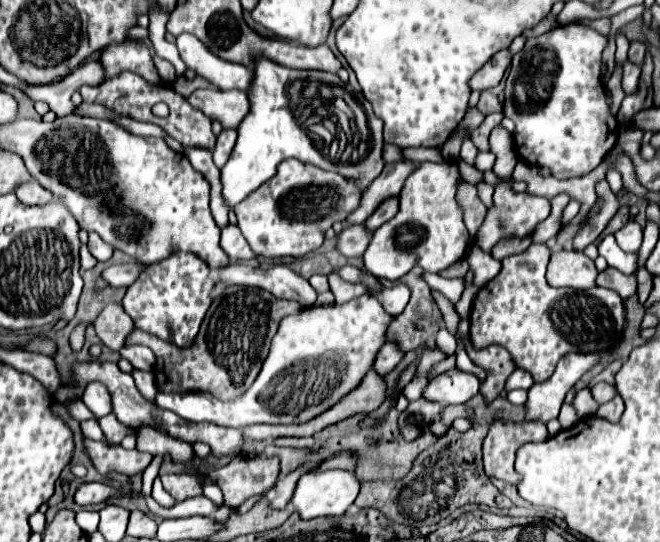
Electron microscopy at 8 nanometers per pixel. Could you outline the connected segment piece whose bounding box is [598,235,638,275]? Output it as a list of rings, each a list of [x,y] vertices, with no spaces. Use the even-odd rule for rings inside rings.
[[[608,235],[598,245],[598,253],[608,261],[610,267],[622,271],[624,275],[632,275],[638,269],[638,253],[624,253],[618,245],[614,235]]]

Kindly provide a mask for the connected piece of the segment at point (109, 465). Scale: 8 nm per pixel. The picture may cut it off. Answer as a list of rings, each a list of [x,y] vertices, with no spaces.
[[[86,439],[86,451],[102,475],[106,475],[112,469],[120,471],[124,475],[136,475],[136,473],[144,471],[152,461],[152,455],[148,455],[148,453],[140,453],[136,449],[126,451],[120,445],[108,447],[104,443],[90,441],[90,439]]]

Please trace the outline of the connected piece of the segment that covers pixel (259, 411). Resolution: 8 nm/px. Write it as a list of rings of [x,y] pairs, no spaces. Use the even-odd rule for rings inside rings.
[[[362,295],[356,297],[344,305],[334,305],[334,307],[308,307],[300,311],[298,315],[284,317],[280,321],[278,333],[272,339],[270,345],[270,355],[266,357],[260,375],[252,383],[252,387],[244,393],[238,395],[232,401],[220,401],[210,393],[156,393],[156,405],[164,407],[178,417],[200,423],[216,423],[222,427],[232,427],[232,429],[242,429],[246,425],[254,423],[304,423],[310,421],[312,417],[324,413],[328,407],[338,403],[348,391],[352,391],[364,373],[372,367],[376,351],[386,343],[384,333],[388,323],[392,321],[392,315],[388,315],[382,305],[370,297]]]

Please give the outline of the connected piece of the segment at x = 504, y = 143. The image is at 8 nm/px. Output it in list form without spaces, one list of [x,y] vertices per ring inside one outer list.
[[[500,125],[492,131],[492,141],[494,141],[494,155],[496,155],[496,163],[494,163],[494,173],[502,179],[510,179],[512,171],[518,163],[518,157],[514,153],[514,143],[512,143],[512,135],[502,129]]]

